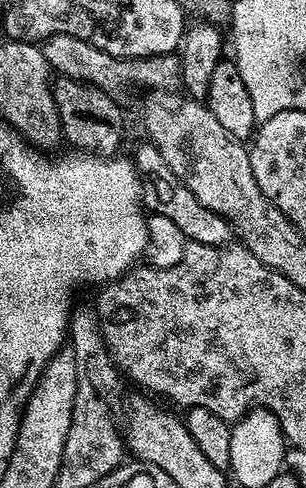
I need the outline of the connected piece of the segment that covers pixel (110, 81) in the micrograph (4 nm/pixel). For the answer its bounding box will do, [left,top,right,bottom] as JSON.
[41,33,179,93]

